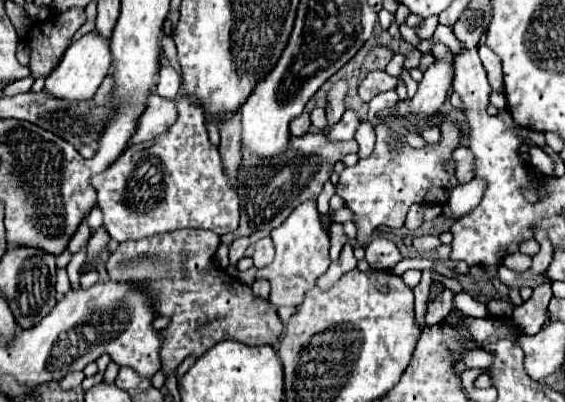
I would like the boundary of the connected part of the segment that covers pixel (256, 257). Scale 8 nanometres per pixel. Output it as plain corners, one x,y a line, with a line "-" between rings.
261,238
259,242
255,242
255,254
253,254
253,262
255,268
265,268
267,264
271,264
275,258
275,248
271,238

